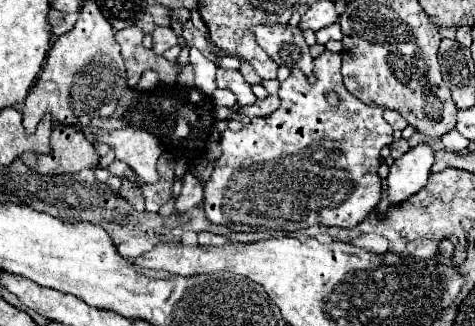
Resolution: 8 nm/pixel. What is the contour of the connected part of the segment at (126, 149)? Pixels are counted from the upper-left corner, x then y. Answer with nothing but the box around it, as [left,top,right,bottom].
[92,129,162,183]

